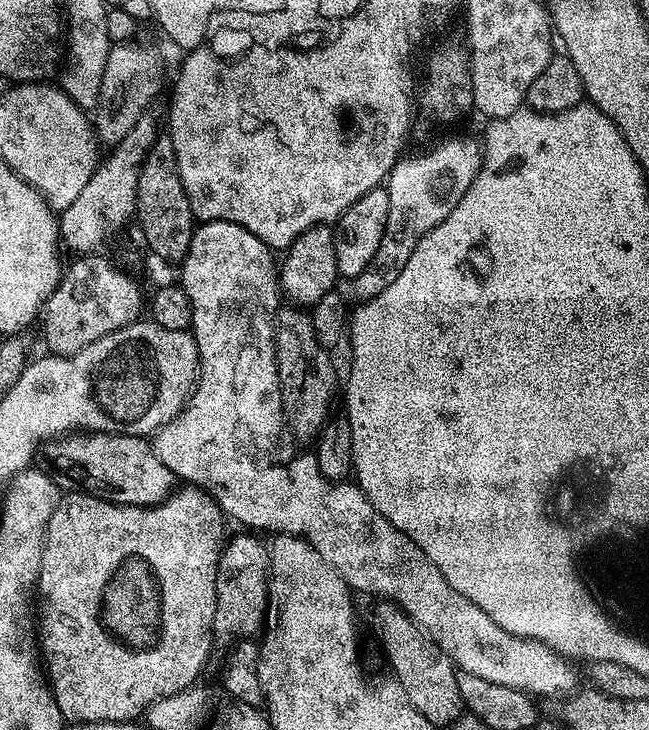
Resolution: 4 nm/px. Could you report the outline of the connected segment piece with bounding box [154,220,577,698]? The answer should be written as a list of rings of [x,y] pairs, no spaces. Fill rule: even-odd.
[[[209,220],[193,229],[190,250],[180,264],[180,285],[190,299],[190,331],[198,346],[200,375],[196,391],[182,411],[155,433],[154,447],[158,458],[170,466],[177,481],[207,492],[229,521],[237,520],[248,527],[245,529],[260,534],[300,536],[314,546],[318,554],[322,554],[324,561],[346,581],[353,593],[369,592],[375,598],[385,598],[400,605],[402,611],[414,618],[418,627],[424,629],[428,637],[449,656],[459,671],[475,674],[486,682],[495,682],[497,686],[510,686],[510,690],[522,690],[533,698],[567,697],[575,693],[576,672],[565,657],[542,642],[502,630],[502,626],[498,626],[486,610],[458,594],[458,590],[446,582],[442,570],[438,570],[419,546],[410,542],[402,530],[394,527],[377,510],[359,484],[330,480],[312,454],[296,456],[289,464],[272,461],[272,451],[280,440],[280,431],[286,428],[276,365],[277,313],[282,292],[273,256],[268,244],[237,223]]]

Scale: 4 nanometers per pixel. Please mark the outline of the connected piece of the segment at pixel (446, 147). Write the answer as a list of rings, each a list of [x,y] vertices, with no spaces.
[[[468,136],[442,140],[431,150],[408,158],[404,156],[397,161],[386,181],[389,213],[385,233],[382,234],[377,253],[371,258],[369,266],[352,280],[359,299],[377,297],[402,274],[402,269],[410,262],[418,242],[454,210],[454,206],[473,184],[482,164],[483,147],[477,139],[475,141]]]

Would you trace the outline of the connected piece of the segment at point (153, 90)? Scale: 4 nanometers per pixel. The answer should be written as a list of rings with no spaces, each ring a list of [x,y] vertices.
[[[116,42],[109,47],[106,70],[102,74],[100,106],[94,112],[94,132],[108,146],[114,146],[139,120],[145,119],[152,99],[164,88],[164,64],[156,52],[135,42]]]

